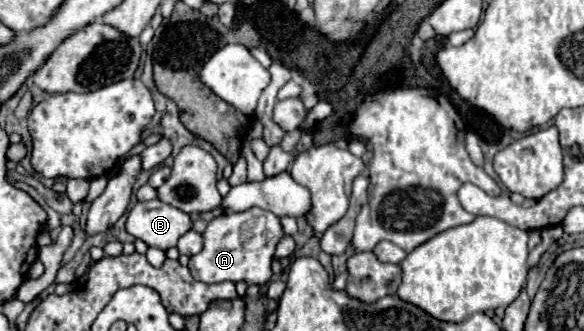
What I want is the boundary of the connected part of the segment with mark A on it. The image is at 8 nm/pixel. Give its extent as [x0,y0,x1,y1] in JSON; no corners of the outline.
[190,209,284,285]

